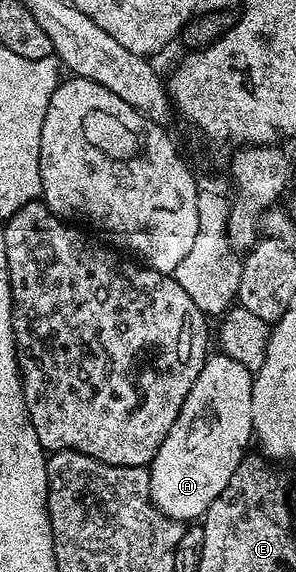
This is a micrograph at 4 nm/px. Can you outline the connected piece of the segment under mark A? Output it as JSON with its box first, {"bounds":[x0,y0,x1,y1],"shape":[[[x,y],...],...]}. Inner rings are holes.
{"bounds":[148,351,254,523],"shape":[[[219,351],[204,362],[178,419],[162,439],[162,447],[158,447],[148,469],[149,498],[165,517],[185,523],[203,518],[210,503],[222,495],[230,475],[245,460],[248,441],[250,445],[254,437],[250,411],[253,376],[253,370]]]}

